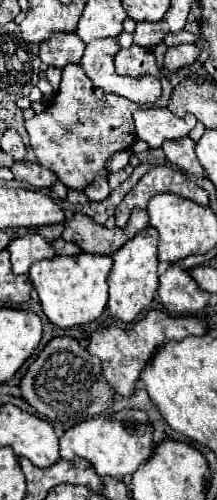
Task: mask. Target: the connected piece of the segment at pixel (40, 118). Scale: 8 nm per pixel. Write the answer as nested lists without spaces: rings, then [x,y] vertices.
[[[65,65],[59,91],[53,95],[51,103],[47,103],[47,107],[41,113],[37,113],[29,121],[25,121],[25,129],[29,135],[29,143],[37,155],[37,161],[43,167],[47,167],[49,171],[53,171],[65,187],[83,191],[87,187],[87,183],[91,183],[95,177],[99,177],[99,175],[109,177],[111,173],[105,167],[107,161],[117,151],[131,149],[131,145],[135,143],[133,111],[137,111],[137,109],[143,109],[143,105],[133,103],[117,93],[109,93],[109,91],[103,91],[99,87],[93,87],[91,79],[85,77],[81,65]]]

